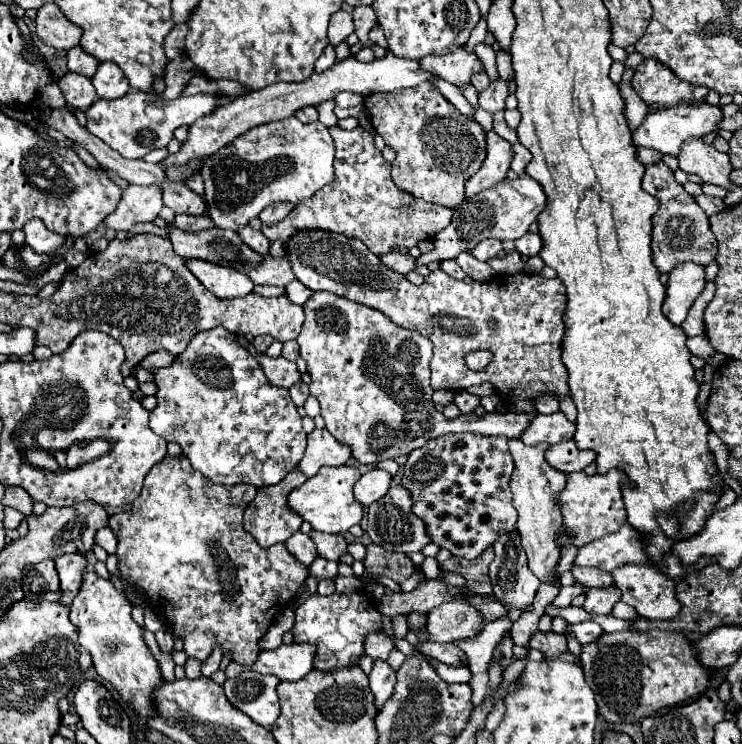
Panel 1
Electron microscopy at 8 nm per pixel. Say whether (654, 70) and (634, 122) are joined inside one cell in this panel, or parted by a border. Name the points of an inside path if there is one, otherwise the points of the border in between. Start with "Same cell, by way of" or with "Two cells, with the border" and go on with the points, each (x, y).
Two cells, with the border (635, 69), (633, 78), (631, 79), (631, 85), (633, 86), (635, 93), (637, 93), (637, 95), (648, 106)

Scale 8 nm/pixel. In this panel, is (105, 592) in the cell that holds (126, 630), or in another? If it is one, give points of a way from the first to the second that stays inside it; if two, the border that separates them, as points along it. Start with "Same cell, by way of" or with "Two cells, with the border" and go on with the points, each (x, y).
Same cell, by way of (113, 612)

